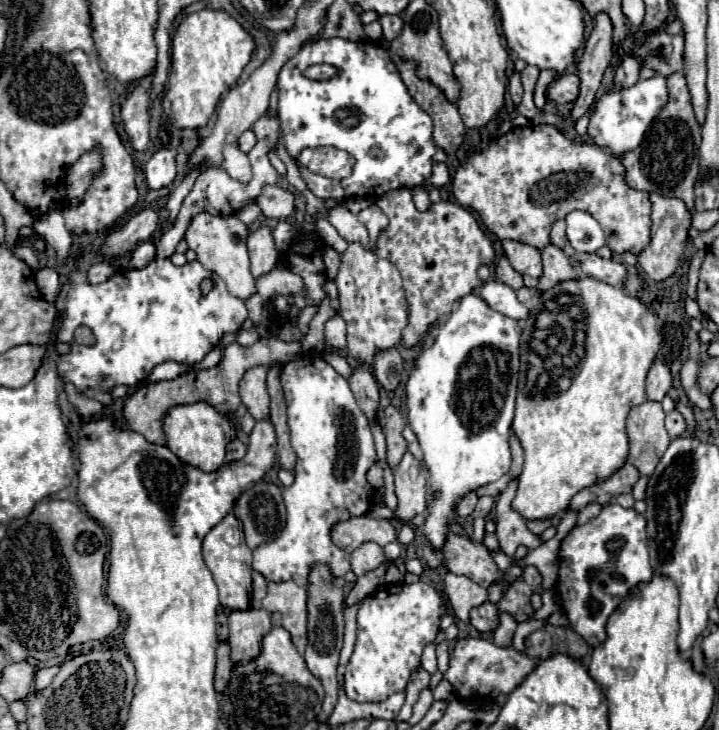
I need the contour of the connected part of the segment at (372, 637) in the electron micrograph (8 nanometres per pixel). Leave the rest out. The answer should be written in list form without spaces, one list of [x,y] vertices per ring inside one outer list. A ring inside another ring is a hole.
[[[425,582],[417,584],[385,584],[375,594],[363,600],[357,612],[357,642],[345,670],[345,692],[355,702],[383,702],[391,694],[405,690],[411,672],[419,666],[425,644],[433,642],[439,632],[439,622],[447,612],[443,598]]]

